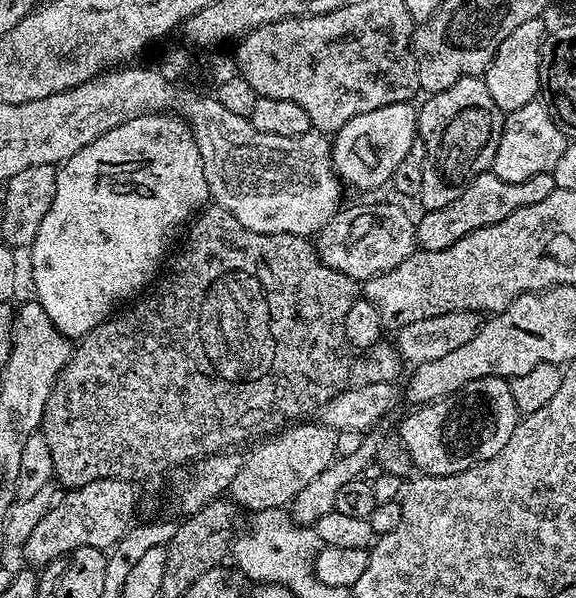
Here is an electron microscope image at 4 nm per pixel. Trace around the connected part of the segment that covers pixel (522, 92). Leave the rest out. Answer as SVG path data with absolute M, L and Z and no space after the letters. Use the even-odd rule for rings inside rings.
M542 17L525 20L525 24L513 28L513 32L501 40L487 73L482 75L485 88L489 88L489 96L493 96L493 104L497 104L504 115L512 114L517 108L525 108L525 104L540 97L541 56L545 35L549 30L543 21Z

